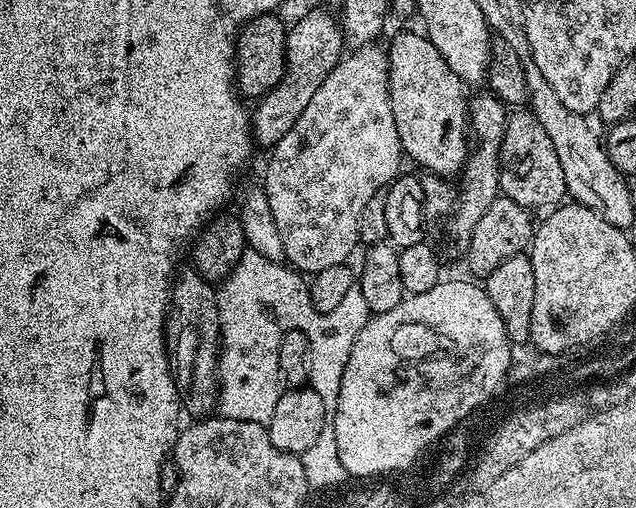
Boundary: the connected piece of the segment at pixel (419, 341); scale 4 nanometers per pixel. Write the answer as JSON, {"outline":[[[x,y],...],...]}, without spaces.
{"outline":[[[444,278],[433,289],[426,293],[407,295],[393,309],[389,309],[380,315],[372,314],[367,323],[359,328],[357,337],[350,340],[351,352],[347,355],[347,364],[343,367],[343,376],[338,376],[340,395],[337,397],[336,407],[333,412],[337,441],[337,453],[340,454],[341,465],[344,466],[348,476],[370,480],[372,477],[387,477],[390,471],[403,471],[415,463],[415,458],[426,449],[427,446],[438,444],[447,434],[454,432],[464,422],[466,415],[474,407],[479,407],[495,390],[501,387],[504,379],[513,364],[513,344],[505,333],[505,323],[501,321],[501,315],[497,309],[493,309],[493,301],[489,301],[486,290],[478,282],[466,283],[463,279]]]}

